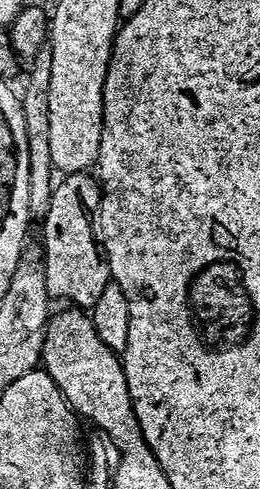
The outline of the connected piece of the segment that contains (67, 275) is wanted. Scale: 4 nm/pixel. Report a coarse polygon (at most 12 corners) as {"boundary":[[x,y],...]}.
{"boundary":[[96,175],[56,181],[39,243],[50,297],[92,309],[111,282]]}

